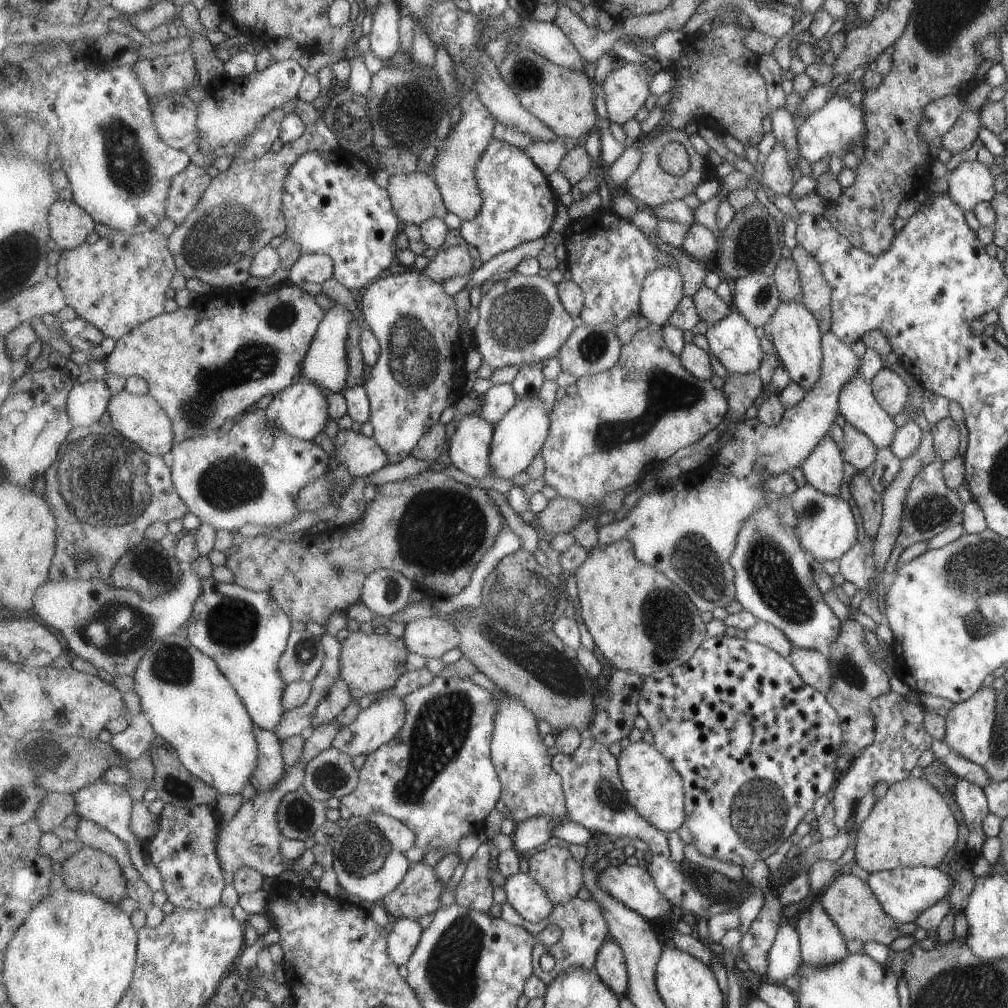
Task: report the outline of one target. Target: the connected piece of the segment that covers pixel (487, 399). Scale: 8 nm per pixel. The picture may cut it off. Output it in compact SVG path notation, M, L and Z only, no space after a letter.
M502 383L491 387L483 397L481 416L496 425L519 400L512 384Z

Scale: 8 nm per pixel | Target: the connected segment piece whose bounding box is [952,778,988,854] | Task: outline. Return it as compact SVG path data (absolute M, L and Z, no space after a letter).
M957 778L954 782L952 795L963 814L964 823L967 825L967 852L973 851L975 854L979 854L986 838L980 825L988 811L986 796L980 786L962 778Z

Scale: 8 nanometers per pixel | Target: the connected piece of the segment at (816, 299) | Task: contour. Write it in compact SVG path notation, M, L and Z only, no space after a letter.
M801 245L791 249L790 259L797 267L798 277L802 288L801 304L816 317L820 333L830 330L831 311L831 288L824 279L820 264Z

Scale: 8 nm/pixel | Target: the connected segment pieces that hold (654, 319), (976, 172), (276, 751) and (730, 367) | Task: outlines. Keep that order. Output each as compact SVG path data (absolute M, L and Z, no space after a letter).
M672 263L662 265L656 271L650 272L649 277L644 282L644 287L641 293L641 315L647 318L650 323L655 323L657 326L665 328L671 315L677 310L679 303L684 299L683 294L683 276L678 268L678 264L673 267Z
M977 159L960 162L947 180L949 196L963 212L971 211L977 203L989 202L995 194L989 169Z
M255 725L255 734L260 750L260 764L256 774L252 776L251 784L262 793L284 779L287 766L282 753L282 742L275 731Z
M733 310L721 322L705 332L710 351L728 372L747 374L759 370L763 360L761 338L755 326L739 310Z

